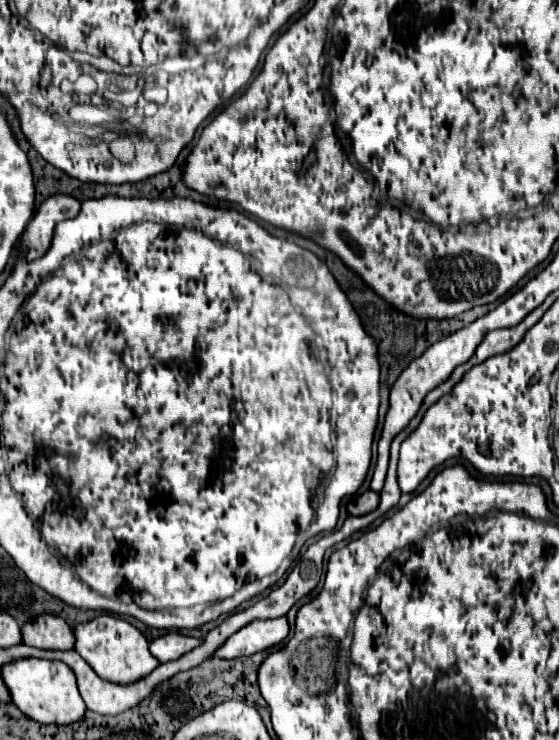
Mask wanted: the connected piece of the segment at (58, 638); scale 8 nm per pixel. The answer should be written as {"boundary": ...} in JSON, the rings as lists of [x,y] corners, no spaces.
{"boundary":[[[39,616],[21,628],[27,646],[41,650],[73,650],[75,634],[59,616]]]}

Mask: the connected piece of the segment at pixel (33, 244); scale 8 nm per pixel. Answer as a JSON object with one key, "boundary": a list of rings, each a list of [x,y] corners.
{"boundary":[[[53,194],[49,196],[35,218],[25,230],[25,236],[19,242],[19,254],[27,254],[27,260],[35,260],[43,256],[49,248],[49,240],[53,238],[53,226],[67,218],[75,218],[81,210],[81,202],[69,194]]]}

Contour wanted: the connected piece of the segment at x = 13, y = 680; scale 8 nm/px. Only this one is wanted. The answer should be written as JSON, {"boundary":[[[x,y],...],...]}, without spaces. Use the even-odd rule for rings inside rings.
{"boundary":[[[25,658],[1,668],[3,680],[11,690],[13,704],[41,724],[73,724],[85,716],[85,702],[77,690],[77,680],[61,662]]]}

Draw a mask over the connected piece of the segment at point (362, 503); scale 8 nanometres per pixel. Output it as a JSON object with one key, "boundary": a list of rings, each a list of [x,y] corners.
{"boundary":[[[367,490],[367,492],[359,494],[359,496],[355,496],[355,498],[347,504],[347,510],[349,510],[349,514],[353,514],[353,516],[361,516],[361,514],[365,514],[365,512],[371,512],[371,510],[377,508],[377,506],[379,506],[379,494],[373,492],[373,490]]]}

